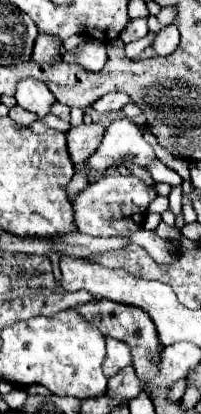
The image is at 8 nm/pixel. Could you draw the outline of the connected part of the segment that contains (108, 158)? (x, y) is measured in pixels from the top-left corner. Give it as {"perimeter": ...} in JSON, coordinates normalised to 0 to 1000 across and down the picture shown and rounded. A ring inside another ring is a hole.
{"perimeter":[[[587,283],[537,302],[517,341],[428,389],[428,403],[458,403],[498,418],[547,403],[587,403],[617,389],[647,389],[687,403],[726,403],[766,379],[776,374],[726,345],[697,302],[637,283]]]}

